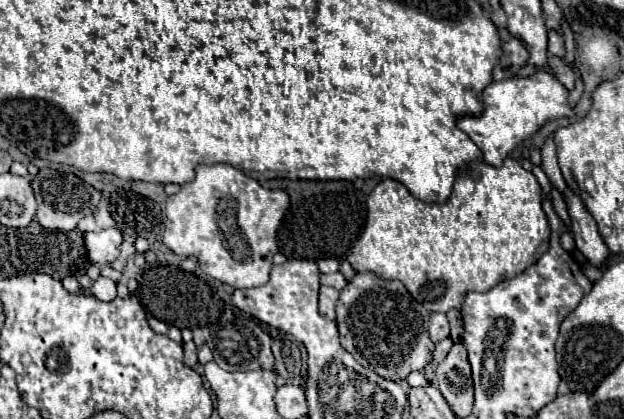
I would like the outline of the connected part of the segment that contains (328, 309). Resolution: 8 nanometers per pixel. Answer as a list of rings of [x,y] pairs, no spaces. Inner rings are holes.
[[[320,287],[320,303],[318,303],[318,309],[320,309],[320,315],[326,317],[326,319],[336,319],[336,301],[338,301],[338,295],[340,291],[334,289],[334,287]]]

